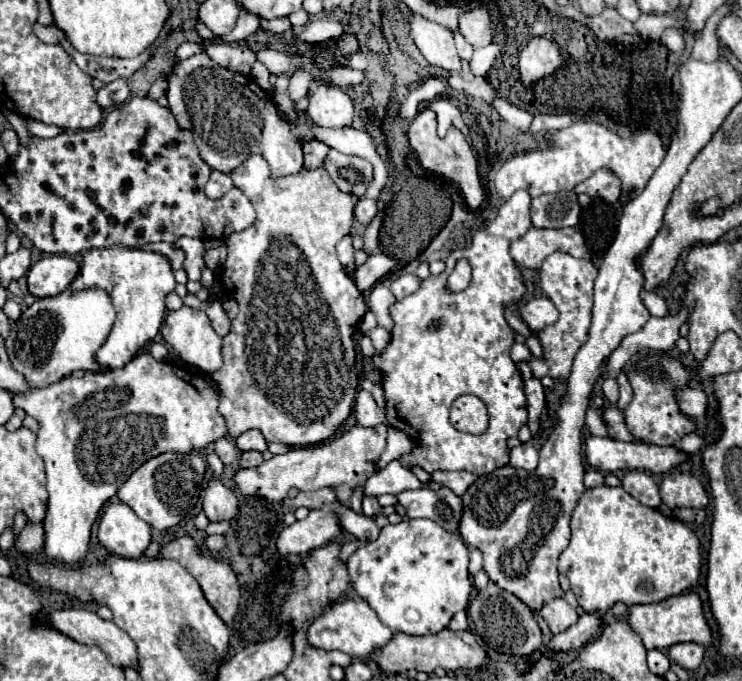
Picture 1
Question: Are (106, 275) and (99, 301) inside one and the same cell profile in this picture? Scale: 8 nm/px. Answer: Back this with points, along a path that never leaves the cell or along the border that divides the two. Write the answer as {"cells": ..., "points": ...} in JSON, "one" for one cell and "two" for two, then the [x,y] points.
{"cells":"two","points":[[69,288],[72,288],[74,291],[83,291],[92,287],[99,287],[109,293],[116,310],[116,318],[112,332],[106,340]]}

